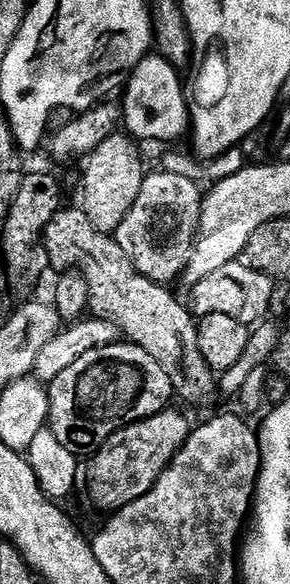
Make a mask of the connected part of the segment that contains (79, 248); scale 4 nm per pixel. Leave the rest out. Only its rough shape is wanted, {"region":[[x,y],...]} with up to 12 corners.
{"region":[[81,207],[44,231],[48,265],[77,268],[88,310],[206,401],[218,382],[191,309],[146,278]]}

